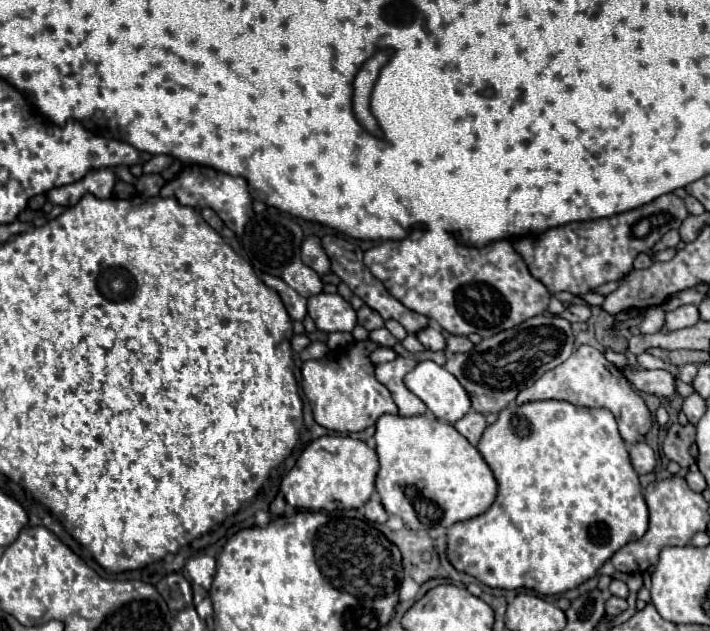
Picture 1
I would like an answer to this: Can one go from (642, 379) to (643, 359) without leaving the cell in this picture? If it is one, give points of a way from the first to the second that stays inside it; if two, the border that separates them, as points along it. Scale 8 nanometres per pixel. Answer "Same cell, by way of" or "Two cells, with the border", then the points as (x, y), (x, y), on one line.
Two cells, with the border (634, 361), (638, 364), (638, 366), (640, 366), (640, 368), (645, 368), (646, 370), (667, 370), (668, 372), (671, 372), (676, 379)

